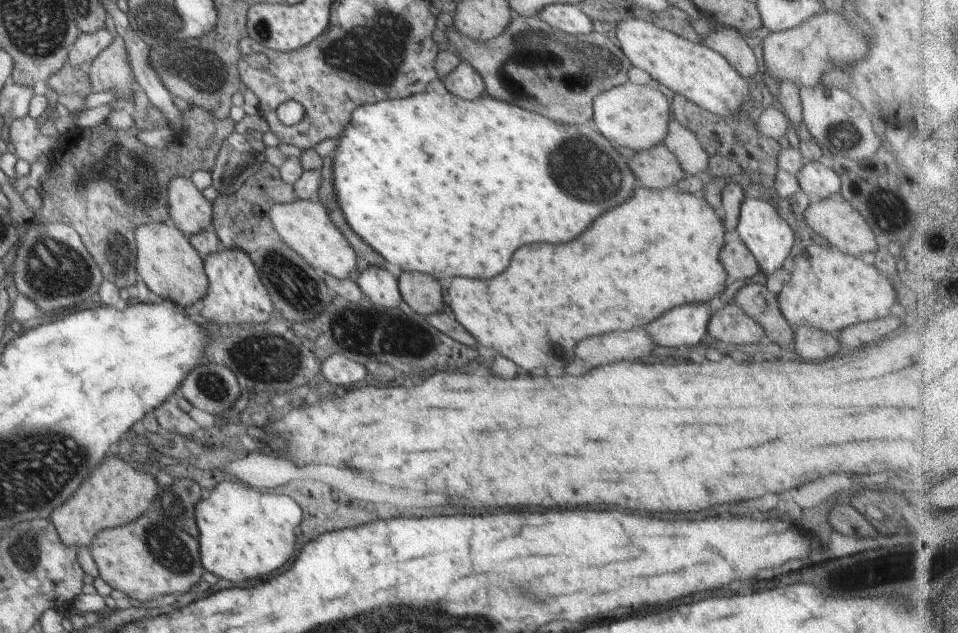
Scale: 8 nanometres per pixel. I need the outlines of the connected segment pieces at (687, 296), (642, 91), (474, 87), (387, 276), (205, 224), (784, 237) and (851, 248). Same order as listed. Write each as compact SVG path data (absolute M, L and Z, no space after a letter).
M675 186L664 191L640 187L634 198L606 212L588 234L568 246L524 246L516 250L508 270L492 280L454 278L447 288L448 302L457 322L484 346L488 346L490 312L508 314L506 320L516 326L518 336L548 336L540 340L544 364L550 352L564 350L564 354L572 354L574 346L584 338L646 326L674 306L708 303L730 281L719 259L725 232L719 213L702 196L684 193Z
M628 80L600 93L593 101L590 122L615 146L634 151L650 150L667 137L671 104L655 84L640 85Z
M466 61L462 62L442 82L448 93L467 101L473 101L486 94L483 78Z
M370 265L361 272L357 283L378 306L396 308L403 301L396 277L383 266Z
M177 175L167 186L167 203L172 224L185 235L212 227L213 203L196 188L192 179Z
M754 197L745 199L741 204L738 224L735 229L766 276L772 276L776 269L782 267L782 262L792 252L792 246L794 246L796 239L796 232L792 230L791 221L780 217L770 201Z
M833 194L824 200L812 200L806 212L806 222L810 228L824 240L828 240L834 249L847 255L862 256L865 252L876 253L879 250L877 238L866 219L841 195Z

